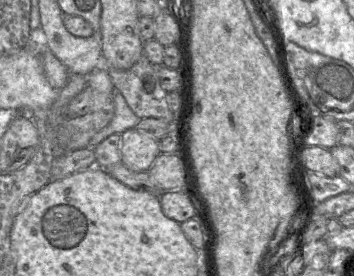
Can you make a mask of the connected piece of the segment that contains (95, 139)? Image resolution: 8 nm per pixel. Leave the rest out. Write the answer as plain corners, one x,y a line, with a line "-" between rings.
119,91
113,94
115,114
111,122
101,131
96,133
90,140
87,148
95,148
102,141
113,134
122,134
133,129
140,122
140,118
131,110
123,95

